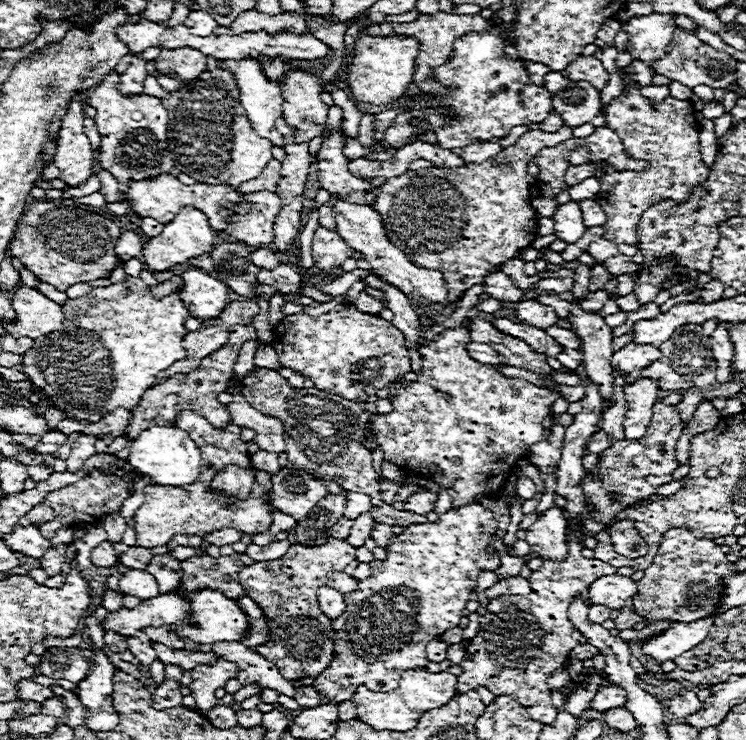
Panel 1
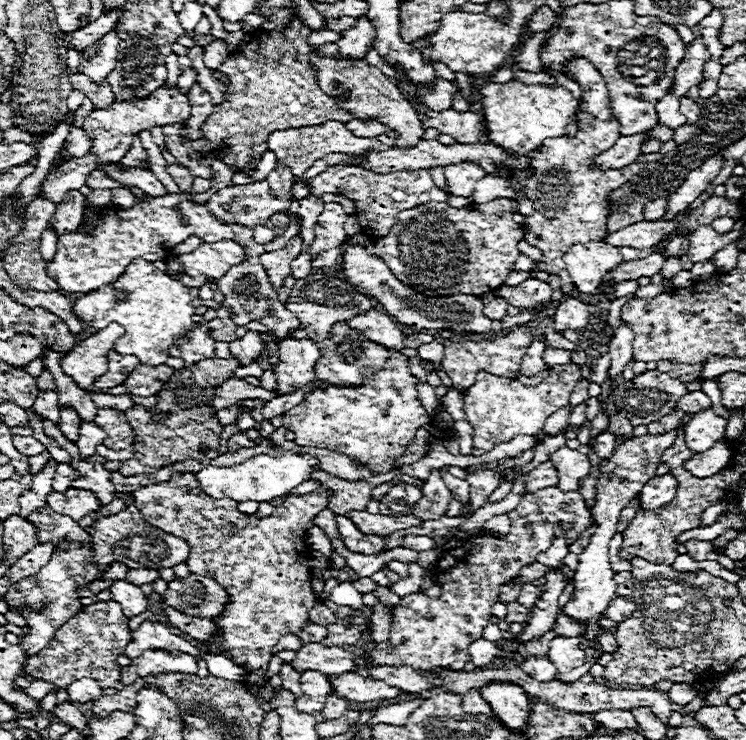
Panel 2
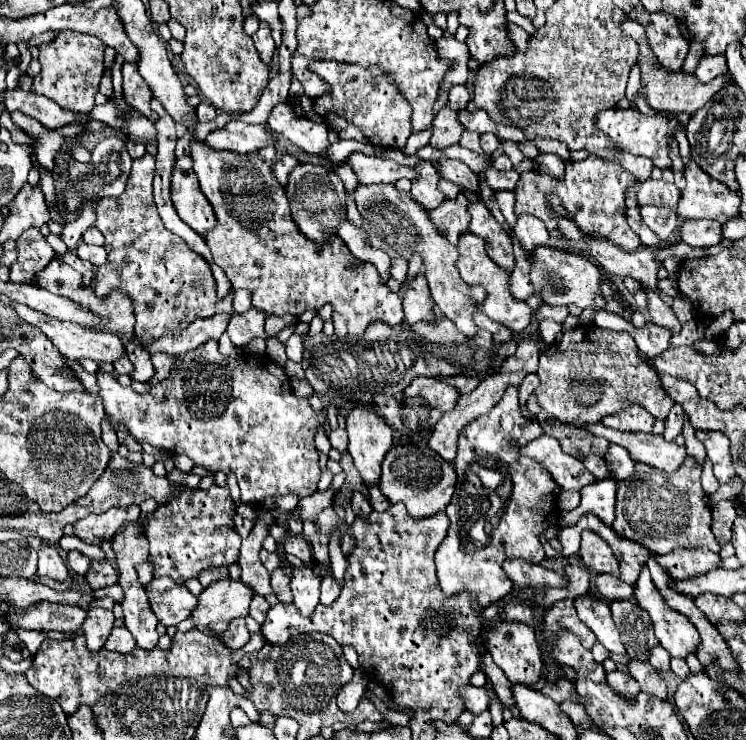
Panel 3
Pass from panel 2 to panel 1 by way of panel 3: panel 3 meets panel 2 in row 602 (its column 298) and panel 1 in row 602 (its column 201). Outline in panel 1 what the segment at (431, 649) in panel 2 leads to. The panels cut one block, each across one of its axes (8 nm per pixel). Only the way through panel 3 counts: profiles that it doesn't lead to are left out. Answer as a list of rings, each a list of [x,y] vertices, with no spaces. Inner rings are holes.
[[[466,504],[466,506],[452,508],[452,510],[444,512],[444,514],[440,514],[440,520],[438,520],[438,522],[410,524],[410,526],[404,528],[404,532],[402,532],[400,536],[394,536],[392,544],[386,548],[386,560],[372,560],[372,562],[370,562],[372,574],[370,574],[366,580],[360,582],[360,588],[358,588],[356,592],[346,594],[346,604],[348,604],[348,608],[346,608],[346,612],[344,612],[342,616],[338,616],[338,618],[334,620],[336,632],[340,632],[342,638],[336,640],[336,656],[334,656],[334,660],[332,660],[332,668],[328,668],[328,672],[324,672],[324,676],[318,676],[318,678],[314,680],[314,688],[316,688],[322,696],[330,698],[332,702],[344,702],[344,700],[350,700],[352,692],[356,690],[356,684],[368,684],[368,688],[372,688],[374,692],[388,692],[388,690],[392,690],[392,688],[398,686],[400,674],[402,674],[404,670],[408,670],[408,668],[424,668],[424,666],[428,664],[426,652],[424,652],[424,650],[426,650],[426,644],[428,644],[430,640],[438,638],[438,636],[442,636],[444,630],[450,630],[450,628],[458,626],[460,618],[464,616],[462,610],[466,608],[466,600],[468,600],[468,596],[470,596],[470,590],[476,588],[476,580],[478,580],[480,572],[482,572],[482,570],[496,570],[496,568],[500,566],[500,558],[488,556],[490,552],[494,552],[494,548],[490,546],[490,534],[494,534],[494,532],[496,532],[496,520],[494,520],[492,512],[486,510],[486,508],[480,506],[480,504]]]

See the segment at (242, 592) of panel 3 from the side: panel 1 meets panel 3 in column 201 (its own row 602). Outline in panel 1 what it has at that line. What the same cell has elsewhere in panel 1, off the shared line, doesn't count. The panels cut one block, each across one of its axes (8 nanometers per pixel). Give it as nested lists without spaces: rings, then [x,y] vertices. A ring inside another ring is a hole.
[[[610,574],[594,580],[588,592],[594,604],[606,604],[608,608],[620,610],[626,604],[626,600],[638,592],[638,588],[636,588],[636,582],[628,576]]]

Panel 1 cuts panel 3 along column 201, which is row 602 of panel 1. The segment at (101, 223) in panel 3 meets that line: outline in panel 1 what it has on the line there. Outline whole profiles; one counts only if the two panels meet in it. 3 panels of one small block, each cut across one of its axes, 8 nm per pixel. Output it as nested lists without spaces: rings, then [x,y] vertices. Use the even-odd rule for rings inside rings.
[[[328,538],[322,546],[292,544],[280,560],[256,562],[240,570],[238,578],[244,594],[262,608],[266,622],[270,624],[270,640],[254,650],[276,664],[278,672],[286,680],[318,678],[332,664],[336,630],[332,628],[332,620],[320,610],[316,592],[326,584],[328,572],[344,570],[354,558],[354,546],[346,540]]]

